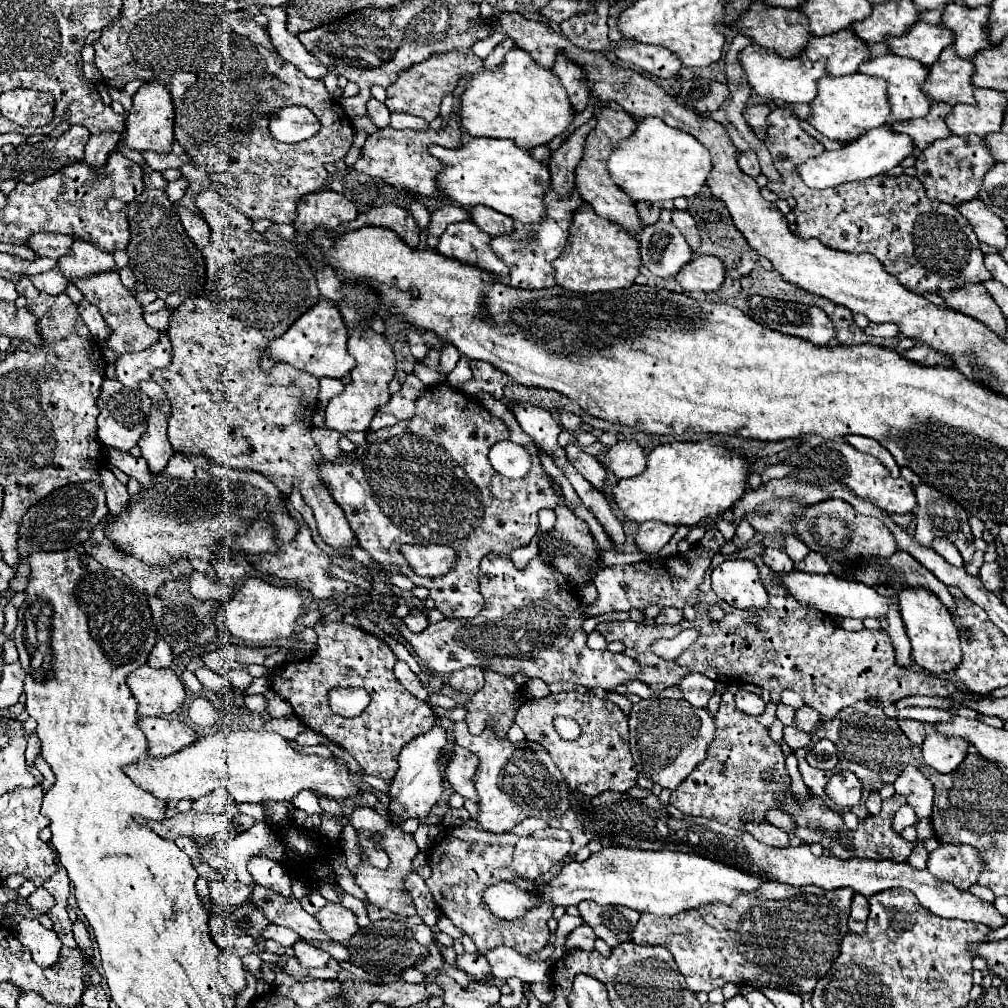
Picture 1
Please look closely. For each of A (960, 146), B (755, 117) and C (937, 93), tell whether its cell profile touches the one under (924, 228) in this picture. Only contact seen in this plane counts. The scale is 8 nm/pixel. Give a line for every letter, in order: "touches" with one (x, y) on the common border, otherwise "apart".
A: touches (930, 197)
B: touches (767, 126)
C: apart

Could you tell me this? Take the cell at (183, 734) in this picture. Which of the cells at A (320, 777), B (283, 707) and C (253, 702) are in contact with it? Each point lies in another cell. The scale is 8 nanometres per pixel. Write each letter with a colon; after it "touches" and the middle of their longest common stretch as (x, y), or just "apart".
A: touches (172, 753)
B: apart
C: apart

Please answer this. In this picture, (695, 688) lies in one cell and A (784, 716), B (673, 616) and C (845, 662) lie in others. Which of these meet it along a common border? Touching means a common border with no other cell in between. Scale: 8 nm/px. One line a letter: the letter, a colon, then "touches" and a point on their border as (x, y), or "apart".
A: apart
B: apart
C: touches (699, 673)

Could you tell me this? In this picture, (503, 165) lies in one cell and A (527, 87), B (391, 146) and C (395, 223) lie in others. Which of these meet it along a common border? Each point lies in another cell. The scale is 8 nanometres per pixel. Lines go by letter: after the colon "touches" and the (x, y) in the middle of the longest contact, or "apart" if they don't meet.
A: touches (505, 139)
B: touches (440, 162)
C: apart

